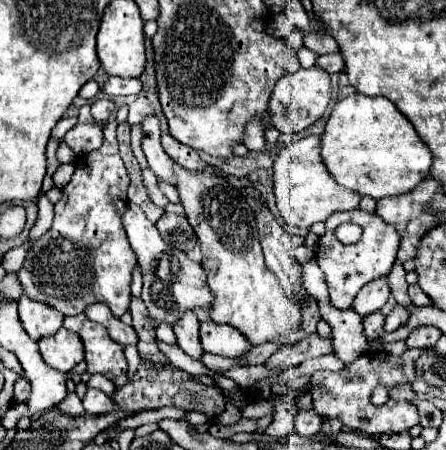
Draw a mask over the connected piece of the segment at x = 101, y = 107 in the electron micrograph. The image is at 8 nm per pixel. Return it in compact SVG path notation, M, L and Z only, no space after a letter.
M97 99L93 105L91 105L91 113L95 117L97 123L105 123L111 113L115 111L115 103L111 99Z

